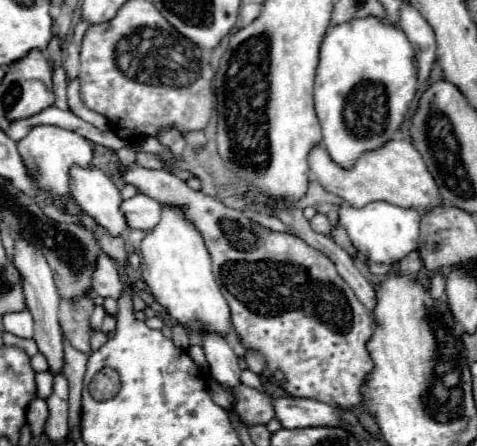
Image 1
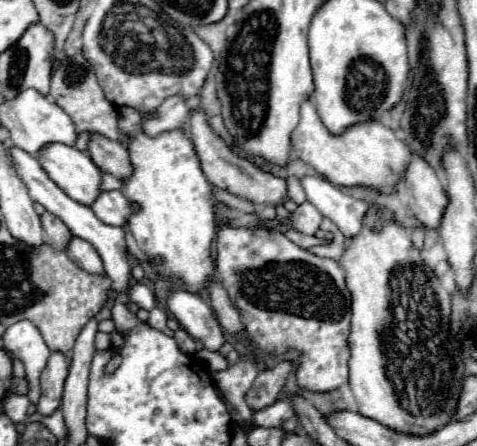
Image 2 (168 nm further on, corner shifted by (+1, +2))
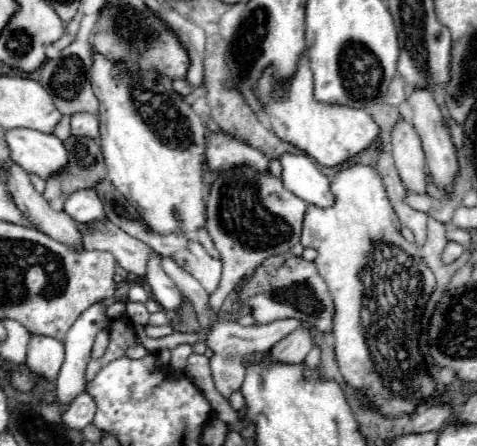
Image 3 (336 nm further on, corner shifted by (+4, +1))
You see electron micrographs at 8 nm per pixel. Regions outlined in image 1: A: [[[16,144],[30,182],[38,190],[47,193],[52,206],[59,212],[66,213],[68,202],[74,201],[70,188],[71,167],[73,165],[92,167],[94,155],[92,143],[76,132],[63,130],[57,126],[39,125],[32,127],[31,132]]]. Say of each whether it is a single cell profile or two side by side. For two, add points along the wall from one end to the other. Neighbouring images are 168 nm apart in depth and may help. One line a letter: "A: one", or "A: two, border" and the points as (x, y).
A: one

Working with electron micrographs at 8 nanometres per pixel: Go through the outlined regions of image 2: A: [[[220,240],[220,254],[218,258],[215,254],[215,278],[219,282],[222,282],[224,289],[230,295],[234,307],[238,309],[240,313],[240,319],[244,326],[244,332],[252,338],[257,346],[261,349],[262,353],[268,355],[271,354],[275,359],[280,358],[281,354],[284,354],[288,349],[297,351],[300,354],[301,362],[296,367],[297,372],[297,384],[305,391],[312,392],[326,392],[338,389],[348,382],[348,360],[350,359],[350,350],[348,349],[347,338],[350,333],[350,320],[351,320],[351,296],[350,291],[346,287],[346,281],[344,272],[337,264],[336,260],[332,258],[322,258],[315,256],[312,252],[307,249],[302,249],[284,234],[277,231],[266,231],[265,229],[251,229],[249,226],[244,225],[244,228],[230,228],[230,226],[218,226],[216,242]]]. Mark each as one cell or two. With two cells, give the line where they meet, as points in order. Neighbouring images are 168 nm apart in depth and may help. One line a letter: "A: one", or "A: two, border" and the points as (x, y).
A: one

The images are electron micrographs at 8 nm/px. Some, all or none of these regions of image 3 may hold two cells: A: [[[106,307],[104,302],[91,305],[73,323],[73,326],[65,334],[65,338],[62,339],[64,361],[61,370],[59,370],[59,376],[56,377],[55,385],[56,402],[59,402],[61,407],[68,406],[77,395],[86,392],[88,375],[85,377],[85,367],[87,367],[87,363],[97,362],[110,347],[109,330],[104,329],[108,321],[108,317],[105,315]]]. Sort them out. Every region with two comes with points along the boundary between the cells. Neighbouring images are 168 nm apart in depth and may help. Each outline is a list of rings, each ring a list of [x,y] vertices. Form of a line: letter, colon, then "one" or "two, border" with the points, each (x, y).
A: two, border (104, 329), (93, 339), (90, 352), (92, 360)

